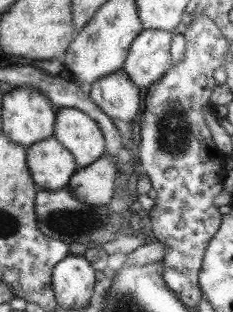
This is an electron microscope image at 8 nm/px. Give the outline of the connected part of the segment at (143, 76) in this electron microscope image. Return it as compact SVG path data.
M142 29L133 39L122 71L127 73L129 81L135 87L149 87L173 66L170 59L171 38L172 34L169 31Z

